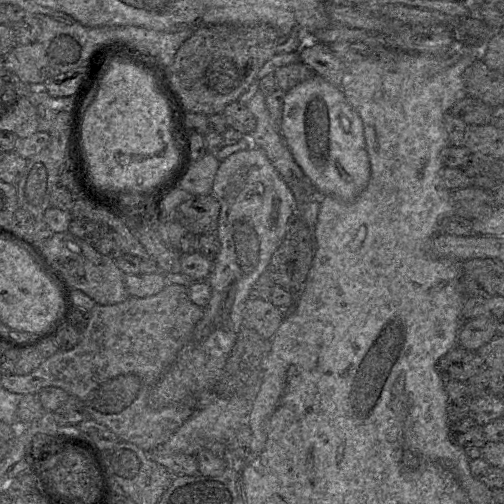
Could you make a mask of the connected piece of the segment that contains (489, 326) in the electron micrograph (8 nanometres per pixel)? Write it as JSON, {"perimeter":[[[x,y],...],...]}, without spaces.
{"perimeter":[[[477,317],[465,320],[459,331],[458,345],[471,351],[478,351],[496,335],[496,318]]]}

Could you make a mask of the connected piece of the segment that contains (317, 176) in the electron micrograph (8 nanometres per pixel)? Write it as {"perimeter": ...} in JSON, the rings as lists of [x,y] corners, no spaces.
{"perimeter":[[[314,75],[286,91],[280,134],[320,197],[331,195],[344,201],[352,201],[366,188],[370,179],[370,163],[363,123],[340,88]]]}

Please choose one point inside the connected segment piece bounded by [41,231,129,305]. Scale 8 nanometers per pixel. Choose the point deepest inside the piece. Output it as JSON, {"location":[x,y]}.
{"location":[85,269]}

